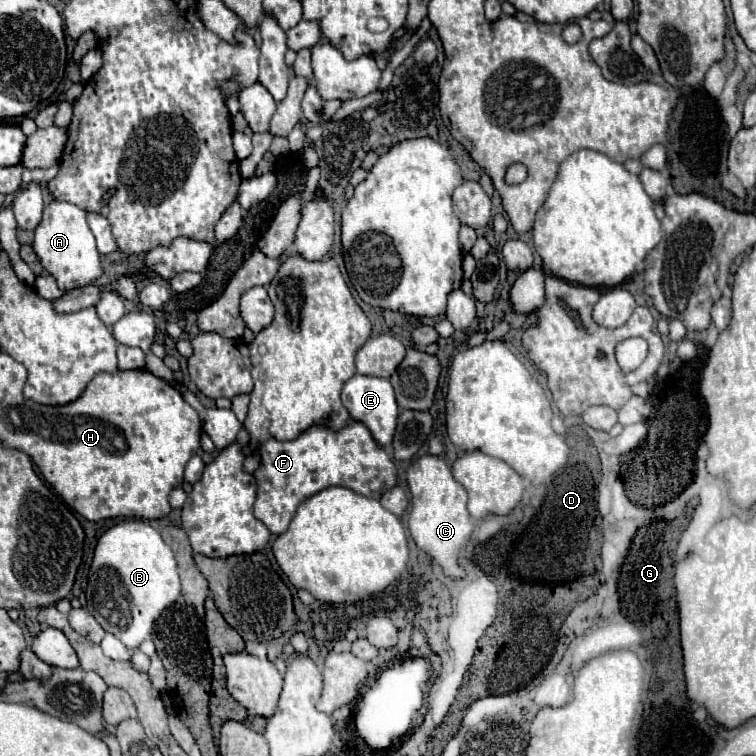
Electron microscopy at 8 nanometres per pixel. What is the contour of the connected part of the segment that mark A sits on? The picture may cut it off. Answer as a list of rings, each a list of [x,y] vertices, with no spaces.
[[[52,200],[48,206],[44,206],[42,222],[36,228],[34,250],[40,256],[40,262],[44,264],[44,268],[58,280],[58,286],[62,290],[92,284],[102,274],[100,252],[96,248],[94,234],[86,222],[86,214],[88,214],[86,210],[70,202]]]

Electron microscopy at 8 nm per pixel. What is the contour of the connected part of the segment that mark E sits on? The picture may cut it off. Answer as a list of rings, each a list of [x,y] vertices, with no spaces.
[[[354,374],[342,388],[342,404],[348,408],[352,420],[368,426],[368,430],[372,432],[374,440],[380,446],[386,446],[392,442],[394,430],[396,430],[396,420],[398,420],[398,406],[396,406],[394,390],[392,390],[392,384],[388,378]]]

